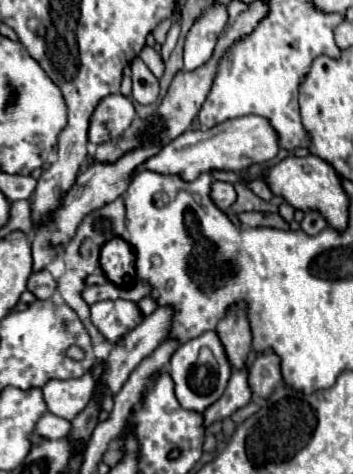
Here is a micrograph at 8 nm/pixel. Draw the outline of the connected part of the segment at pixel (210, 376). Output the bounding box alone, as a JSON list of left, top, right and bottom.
[168,330,232,412]

